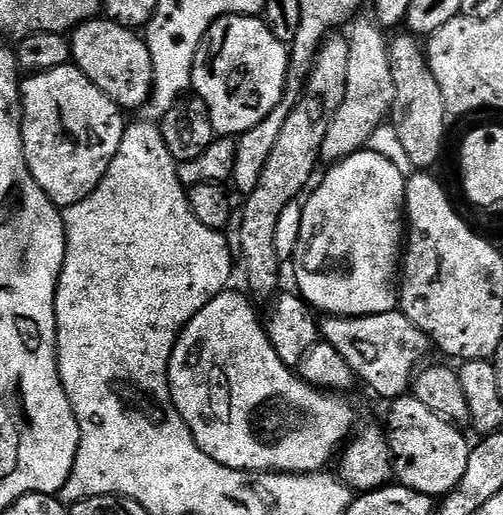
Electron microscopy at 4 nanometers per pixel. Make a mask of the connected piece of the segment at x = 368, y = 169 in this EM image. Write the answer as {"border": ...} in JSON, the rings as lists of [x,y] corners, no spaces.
{"border":[[[368,149],[354,152],[341,162],[332,164],[327,171],[325,180],[312,188],[313,196],[311,191],[303,203],[303,229],[299,229],[299,245],[291,260],[293,275],[297,278],[296,290],[310,307],[329,315],[360,317],[392,311],[399,303],[395,276],[403,255],[407,176],[399,173],[387,157],[379,157],[379,153]]]}

